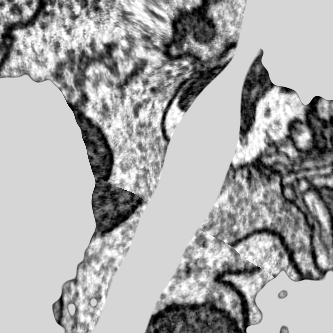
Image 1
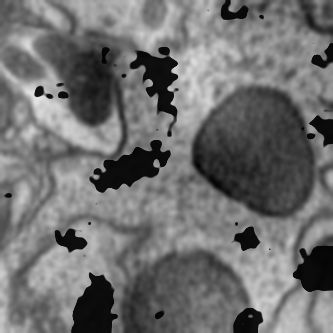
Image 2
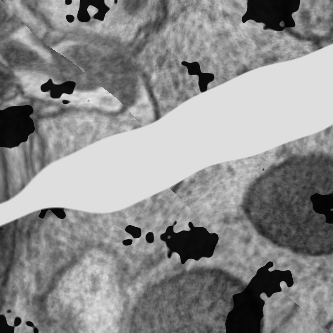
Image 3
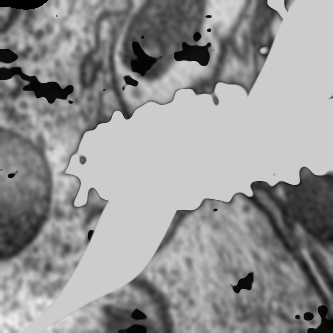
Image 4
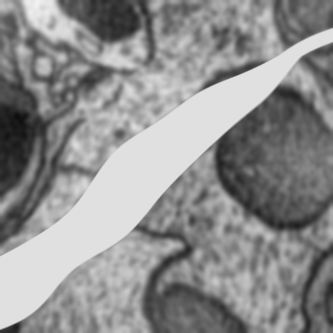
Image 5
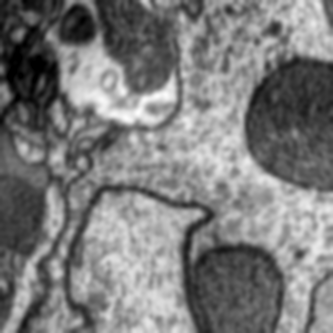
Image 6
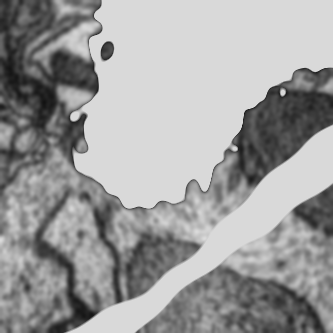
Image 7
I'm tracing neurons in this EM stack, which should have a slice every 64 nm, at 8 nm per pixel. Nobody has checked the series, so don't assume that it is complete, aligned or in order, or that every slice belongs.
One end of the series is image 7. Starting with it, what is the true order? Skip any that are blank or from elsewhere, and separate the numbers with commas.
7, 3, 2, 1, 6, 5, 4

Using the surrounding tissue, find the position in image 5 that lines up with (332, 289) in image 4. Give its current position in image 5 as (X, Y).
(7, 222)

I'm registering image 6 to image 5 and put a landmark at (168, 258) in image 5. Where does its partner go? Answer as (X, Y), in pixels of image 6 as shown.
(199, 232)

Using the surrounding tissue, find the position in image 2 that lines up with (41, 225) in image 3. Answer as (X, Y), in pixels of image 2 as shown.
(32, 217)

